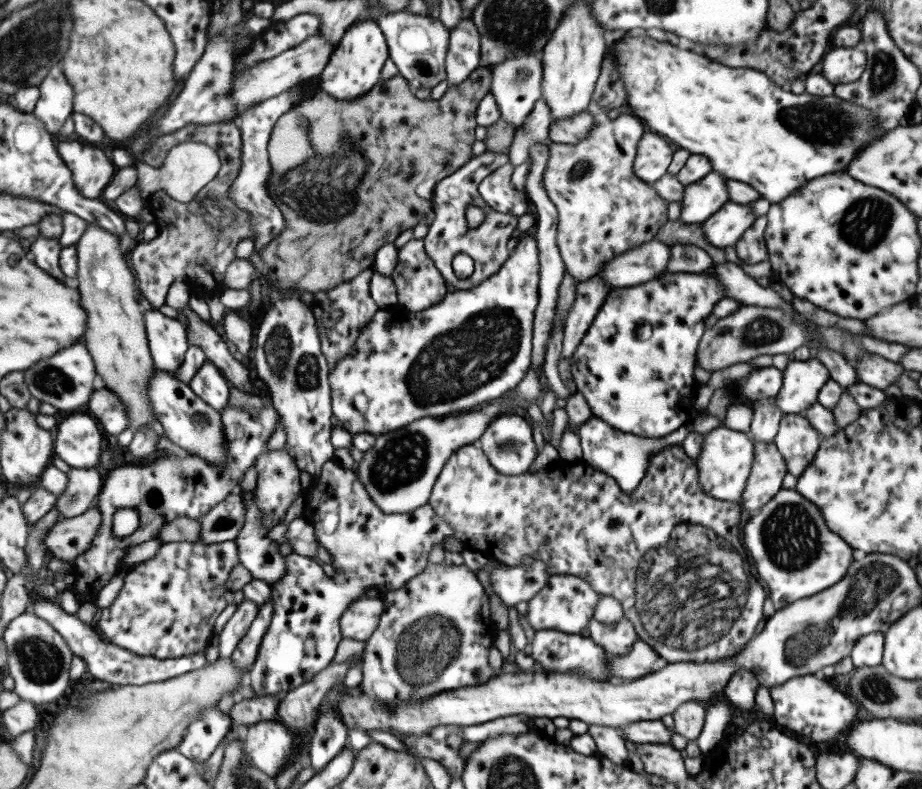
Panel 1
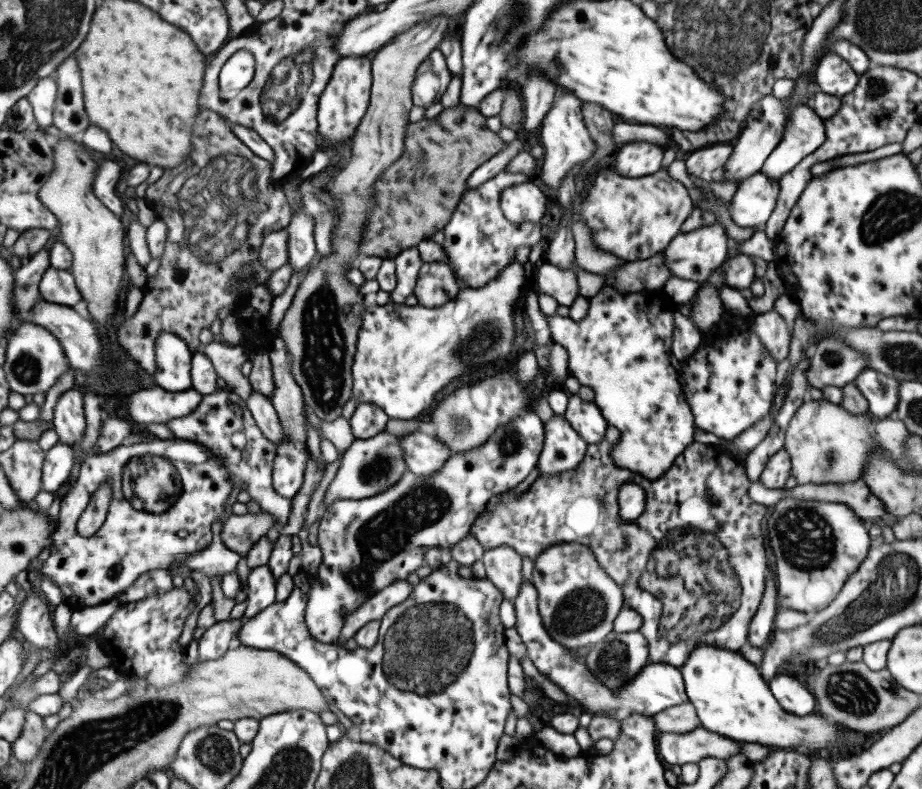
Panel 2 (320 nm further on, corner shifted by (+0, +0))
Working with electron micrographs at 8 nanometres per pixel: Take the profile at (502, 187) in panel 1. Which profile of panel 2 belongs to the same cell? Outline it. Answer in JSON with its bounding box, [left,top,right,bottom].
[499,181,545,224]

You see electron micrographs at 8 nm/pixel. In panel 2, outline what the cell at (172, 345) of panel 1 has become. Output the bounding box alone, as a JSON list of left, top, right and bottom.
[154,332,191,392]

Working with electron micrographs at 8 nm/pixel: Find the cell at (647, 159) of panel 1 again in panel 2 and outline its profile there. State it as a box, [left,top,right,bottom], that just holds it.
[615,141,663,178]

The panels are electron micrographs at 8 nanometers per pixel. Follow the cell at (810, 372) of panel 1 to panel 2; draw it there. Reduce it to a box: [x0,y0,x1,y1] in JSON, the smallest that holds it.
[805,337,867,388]

